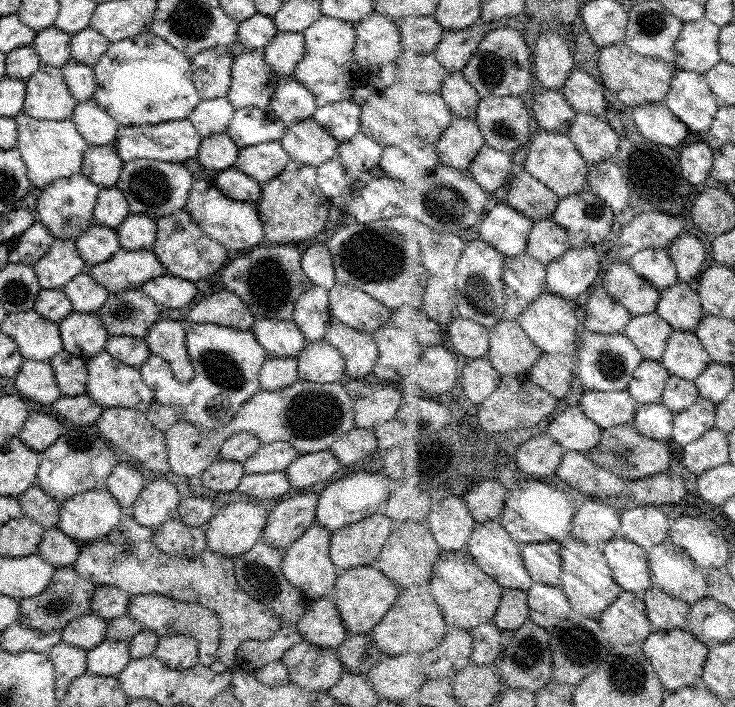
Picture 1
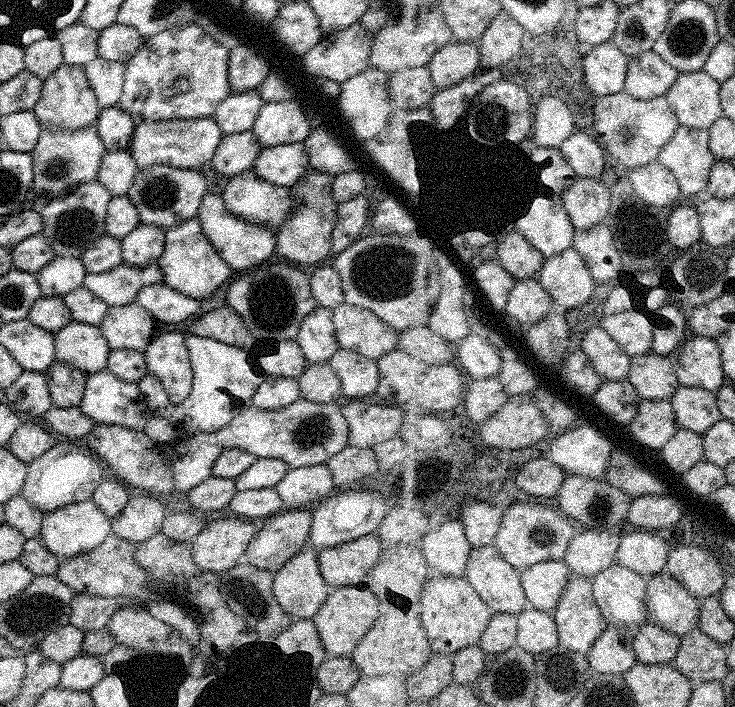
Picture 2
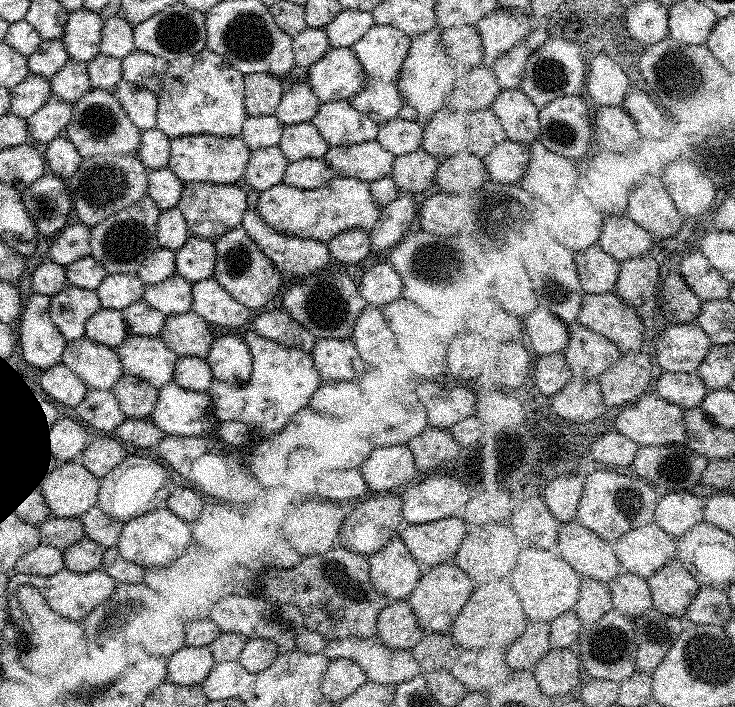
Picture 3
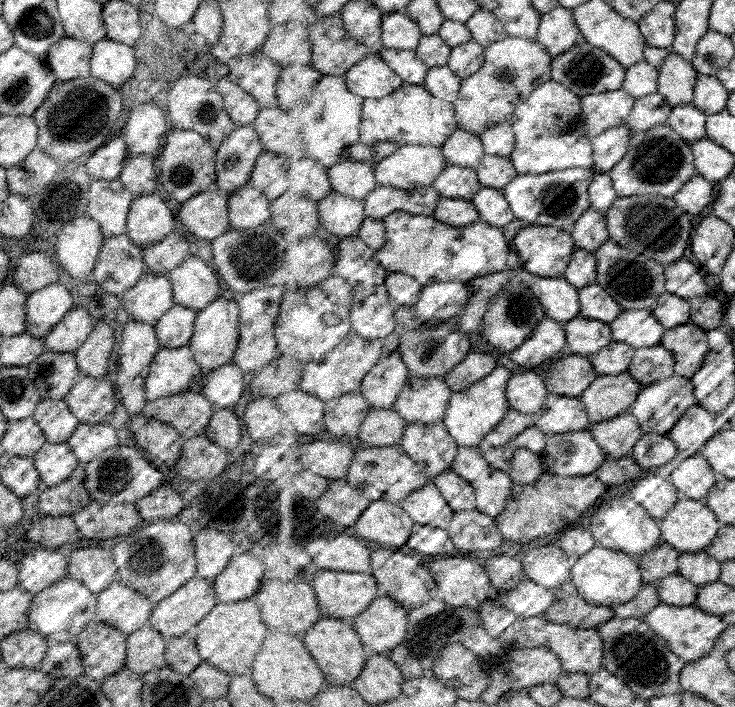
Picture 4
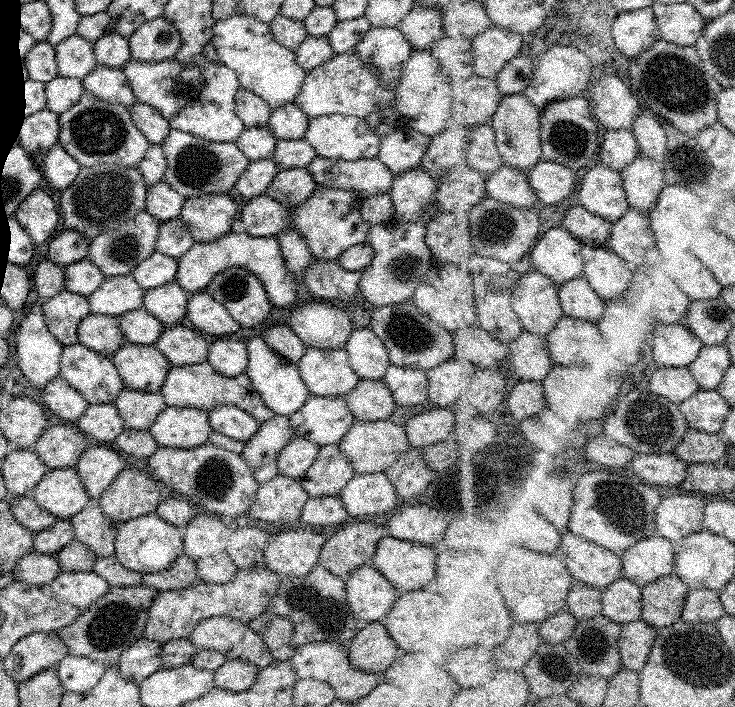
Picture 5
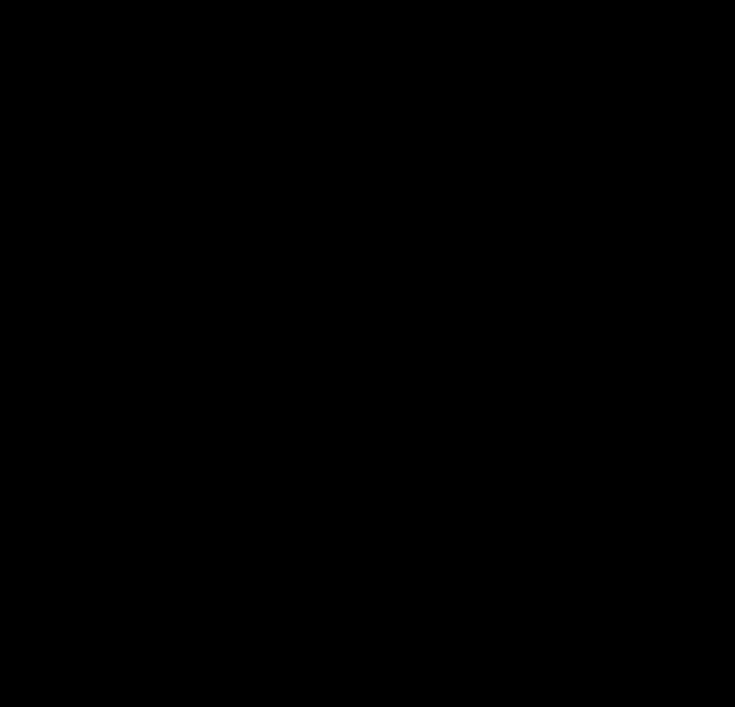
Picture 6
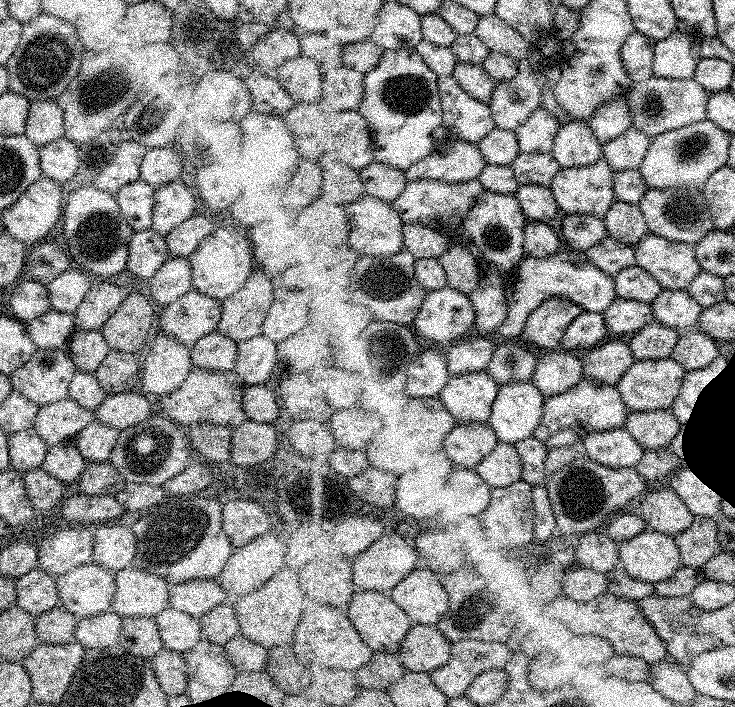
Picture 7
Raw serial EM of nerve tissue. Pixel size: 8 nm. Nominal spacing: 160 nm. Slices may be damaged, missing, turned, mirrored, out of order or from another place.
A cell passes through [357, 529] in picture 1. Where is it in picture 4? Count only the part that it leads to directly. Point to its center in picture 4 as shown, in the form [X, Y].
[342, 595]

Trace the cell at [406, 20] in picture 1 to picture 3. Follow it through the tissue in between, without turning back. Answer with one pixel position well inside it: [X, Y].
[463, 45]

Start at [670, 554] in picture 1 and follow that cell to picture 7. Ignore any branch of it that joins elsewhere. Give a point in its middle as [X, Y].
[34, 591]

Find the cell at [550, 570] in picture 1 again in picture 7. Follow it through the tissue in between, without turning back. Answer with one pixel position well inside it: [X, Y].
[134, 594]

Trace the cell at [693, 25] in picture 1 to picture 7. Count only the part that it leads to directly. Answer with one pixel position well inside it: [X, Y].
[45, 59]

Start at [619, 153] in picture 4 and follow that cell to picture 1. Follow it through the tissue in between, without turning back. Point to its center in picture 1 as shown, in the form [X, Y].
[79, 79]

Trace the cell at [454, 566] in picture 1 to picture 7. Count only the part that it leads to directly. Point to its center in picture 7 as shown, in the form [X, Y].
[266, 616]

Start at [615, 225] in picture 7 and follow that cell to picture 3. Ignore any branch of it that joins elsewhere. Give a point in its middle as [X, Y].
[165, 189]

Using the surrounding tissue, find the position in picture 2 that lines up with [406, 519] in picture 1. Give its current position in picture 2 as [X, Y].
[400, 532]

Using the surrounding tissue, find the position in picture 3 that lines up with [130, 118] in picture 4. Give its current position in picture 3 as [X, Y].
[627, 83]

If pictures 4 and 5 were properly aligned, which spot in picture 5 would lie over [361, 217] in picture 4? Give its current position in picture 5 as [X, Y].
[391, 180]

